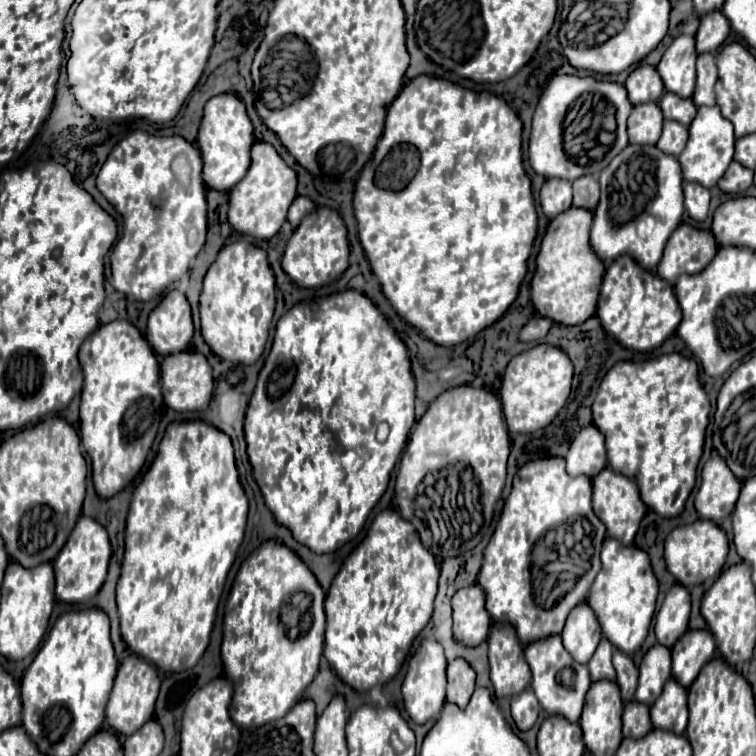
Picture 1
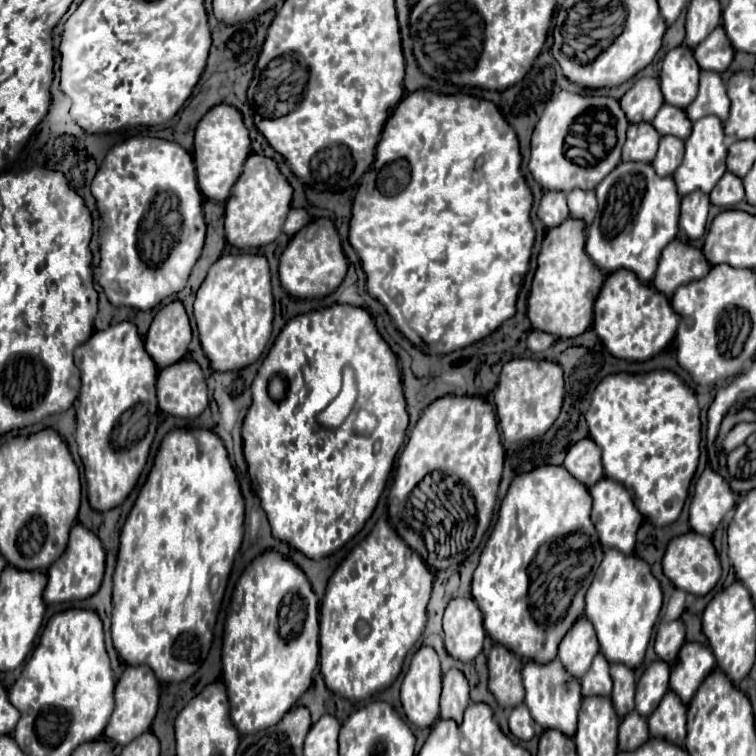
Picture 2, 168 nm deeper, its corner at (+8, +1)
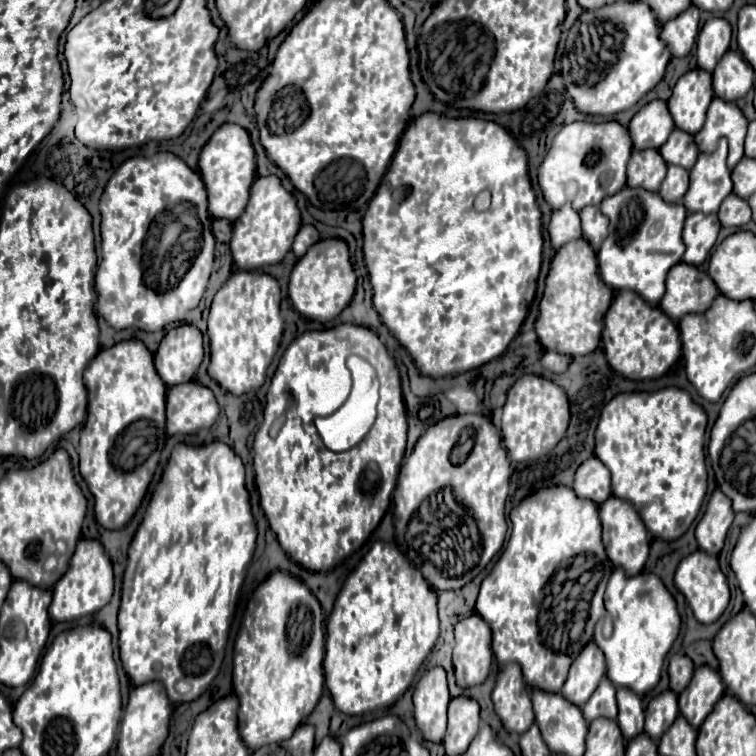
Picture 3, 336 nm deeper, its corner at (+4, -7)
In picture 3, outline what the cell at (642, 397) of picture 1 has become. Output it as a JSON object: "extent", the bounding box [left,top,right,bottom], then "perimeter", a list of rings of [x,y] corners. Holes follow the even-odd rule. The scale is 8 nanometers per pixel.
{"extent":[595,388,707,540],"perimeter":[[[665,388],[659,392],[619,394],[611,400],[597,424],[595,456],[611,470],[613,496],[627,500],[643,516],[647,530],[659,540],[681,538],[697,518],[707,494],[707,466],[705,466],[705,428],[707,414],[681,388]]]}

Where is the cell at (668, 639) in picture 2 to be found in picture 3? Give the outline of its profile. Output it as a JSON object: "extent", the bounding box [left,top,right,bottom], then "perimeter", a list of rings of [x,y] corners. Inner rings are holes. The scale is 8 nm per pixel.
{"extent":[669,654,695,696],"perimeter":[[[675,654],[671,660],[669,660],[669,678],[671,678],[671,690],[679,696],[685,688],[687,688],[687,684],[691,682],[691,678],[693,678],[693,670],[695,670],[695,666],[693,666],[693,662],[687,658],[687,656],[679,656],[679,654]]]}

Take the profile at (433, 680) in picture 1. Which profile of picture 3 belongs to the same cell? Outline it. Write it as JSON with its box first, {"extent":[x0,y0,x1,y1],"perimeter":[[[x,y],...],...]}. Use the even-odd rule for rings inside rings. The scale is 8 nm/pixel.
{"extent":[413,668,449,742],"perimeter":[[[431,668],[419,680],[413,692],[415,704],[415,722],[429,742],[441,742],[447,728],[447,706],[449,706],[449,690],[443,668]]]}

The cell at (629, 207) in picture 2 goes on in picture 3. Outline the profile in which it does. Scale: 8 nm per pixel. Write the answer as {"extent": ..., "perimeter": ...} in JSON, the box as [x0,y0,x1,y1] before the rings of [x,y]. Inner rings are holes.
{"extent":[597,186,687,306],"perimeter":[[[625,186],[623,192],[603,200],[601,212],[611,224],[611,232],[597,254],[603,282],[611,290],[633,290],[651,306],[659,306],[665,294],[667,272],[681,262],[685,252],[681,230],[687,210],[681,204],[663,202],[659,194]]]}

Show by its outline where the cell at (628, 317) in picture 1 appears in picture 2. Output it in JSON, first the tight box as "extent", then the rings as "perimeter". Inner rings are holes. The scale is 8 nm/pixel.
{"extent":[593,268,679,360],"perimeter":[[[619,268],[611,272],[595,300],[593,330],[615,358],[647,360],[661,352],[675,336],[679,314],[671,308],[669,298],[649,284],[641,284],[633,272]]]}

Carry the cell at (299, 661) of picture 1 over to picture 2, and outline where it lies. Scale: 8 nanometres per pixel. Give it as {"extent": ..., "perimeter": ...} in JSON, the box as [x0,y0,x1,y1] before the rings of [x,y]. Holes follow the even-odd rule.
{"extent":[223,550,319,734],"perimeter":[[[265,550],[241,574],[235,586],[233,606],[237,606],[237,610],[231,610],[223,630],[223,682],[227,686],[227,696],[231,702],[231,720],[239,732],[247,734],[277,724],[283,718],[283,714],[291,710],[291,706],[299,700],[299,696],[311,686],[313,670],[319,660],[319,598],[311,590],[311,584],[307,582],[299,566],[295,566],[289,558],[275,550]],[[289,592],[307,598],[307,628],[305,632],[301,630],[299,638],[285,642],[277,632],[277,612],[283,596]]]}

